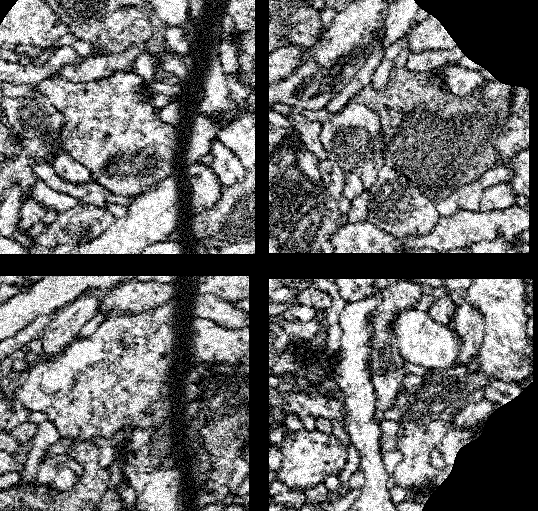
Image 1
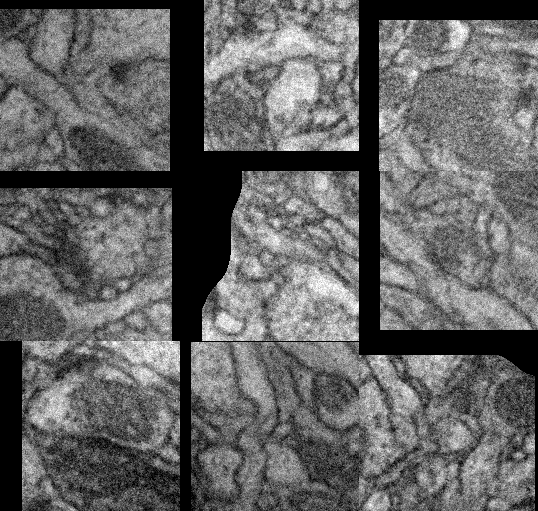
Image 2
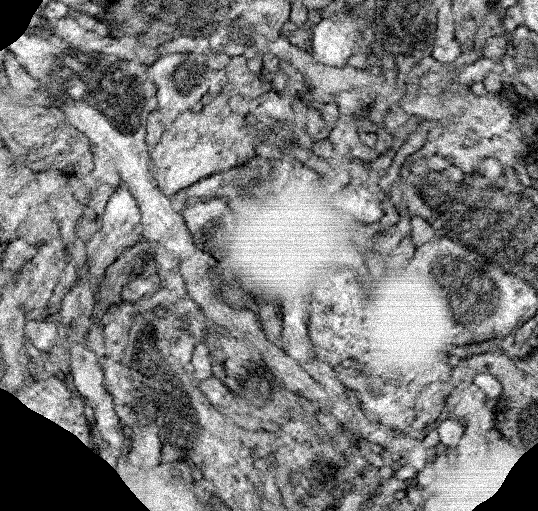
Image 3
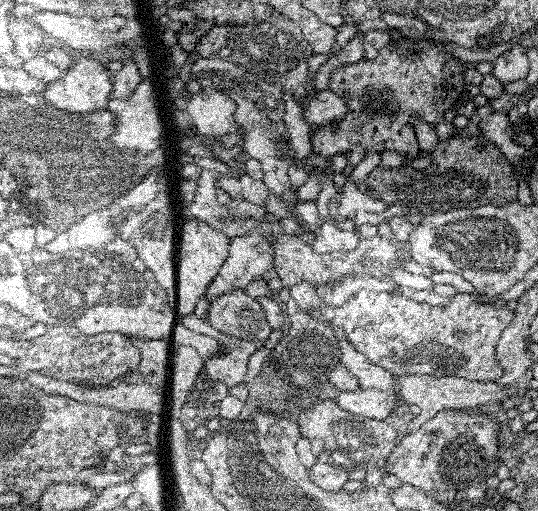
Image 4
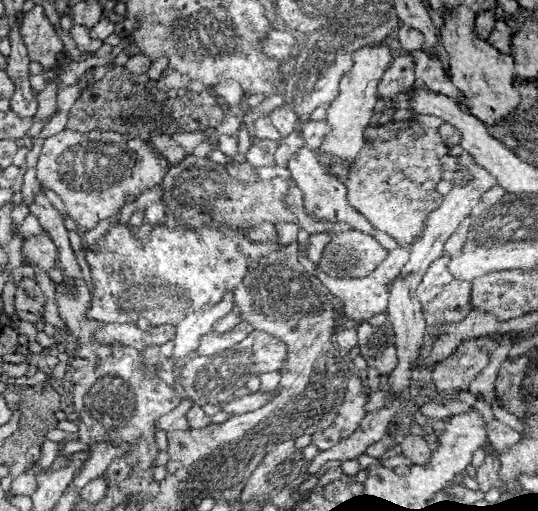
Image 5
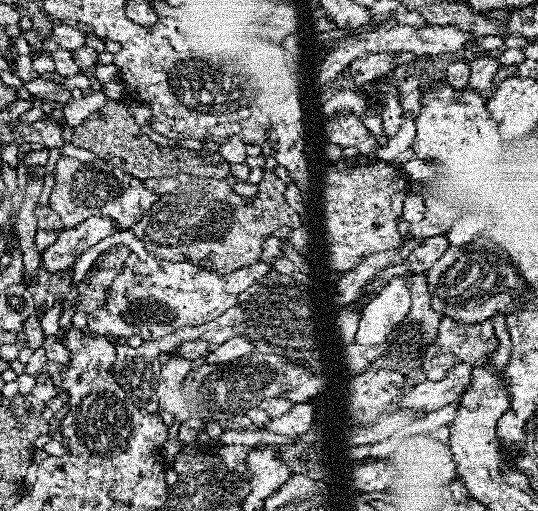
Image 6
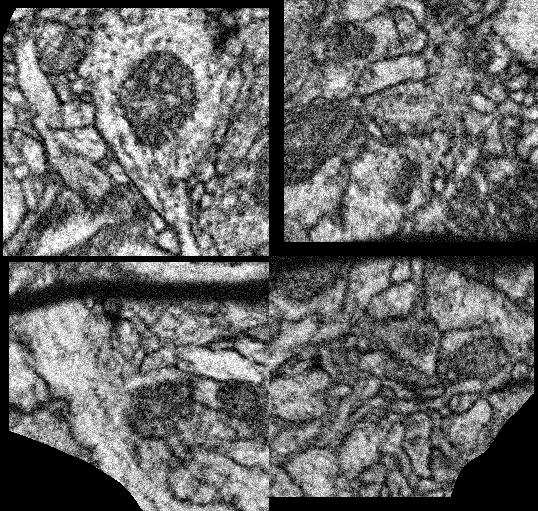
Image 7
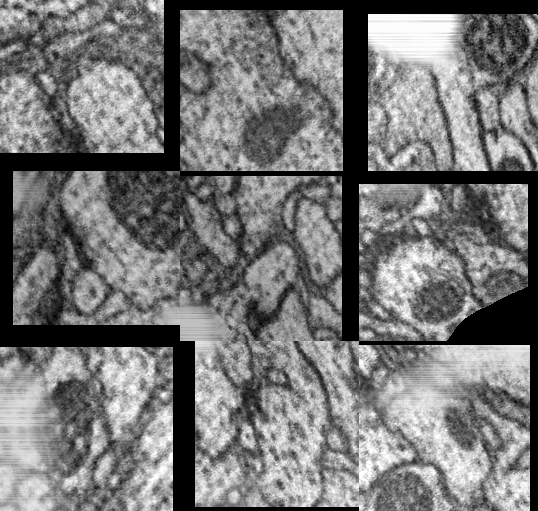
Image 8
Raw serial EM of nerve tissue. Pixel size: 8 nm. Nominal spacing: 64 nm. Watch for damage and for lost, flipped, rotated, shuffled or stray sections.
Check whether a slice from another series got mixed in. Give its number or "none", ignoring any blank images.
8

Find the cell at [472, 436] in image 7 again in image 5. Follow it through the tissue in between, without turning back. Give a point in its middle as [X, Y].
[341, 491]

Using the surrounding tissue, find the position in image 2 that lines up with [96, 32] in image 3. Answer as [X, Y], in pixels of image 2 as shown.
[536, 58]

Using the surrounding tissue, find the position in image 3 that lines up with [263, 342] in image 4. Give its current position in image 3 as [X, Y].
[212, 250]

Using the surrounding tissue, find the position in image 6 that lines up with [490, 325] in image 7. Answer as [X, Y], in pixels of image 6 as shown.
[264, 507]

